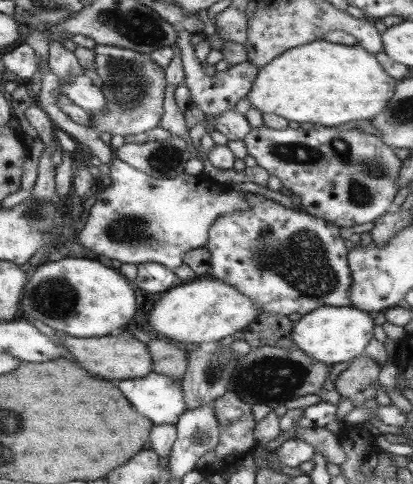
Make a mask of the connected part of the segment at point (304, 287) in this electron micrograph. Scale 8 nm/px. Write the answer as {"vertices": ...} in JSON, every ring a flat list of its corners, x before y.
{"vertices":[[247,193,248,208,240,211,233,211,232,213,225,213,217,217,212,222,211,228,208,230,208,240,205,248,209,253,209,264,211,267,210,278,220,279,221,282,228,283,229,286,235,287,241,294,247,295,252,302,257,304,257,313,281,314,287,316,297,312,300,316,312,313,313,310,319,309,321,306,352,306,351,302,351,269,348,262,345,262,345,254,347,248,343,243,343,239,339,237,338,226,332,222,325,222,325,219,315,218,313,215,307,213,293,212,283,208,281,204,277,204,272,199,265,198,265,196,258,193]]}

